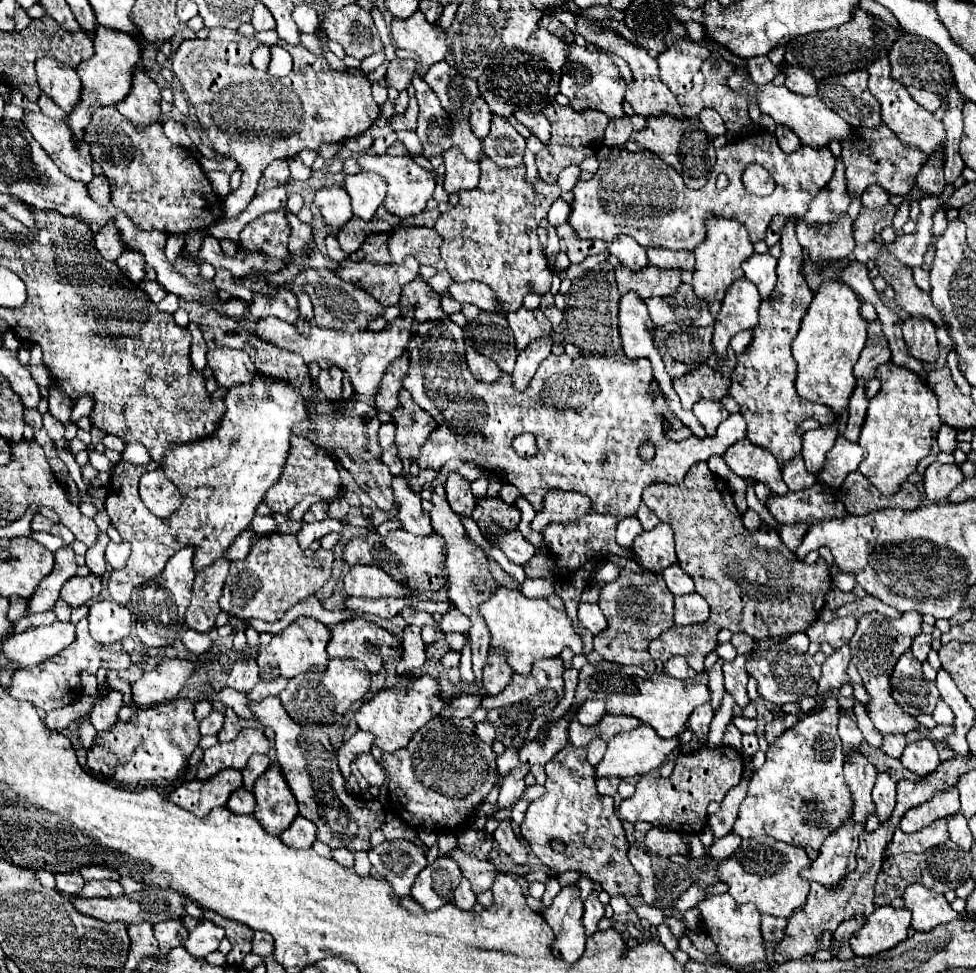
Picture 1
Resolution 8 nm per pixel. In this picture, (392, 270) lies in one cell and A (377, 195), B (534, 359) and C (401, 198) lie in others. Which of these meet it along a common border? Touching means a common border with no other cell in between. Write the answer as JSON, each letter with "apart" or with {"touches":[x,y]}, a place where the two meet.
{"A":"apart","B":"apart","C":"apart"}

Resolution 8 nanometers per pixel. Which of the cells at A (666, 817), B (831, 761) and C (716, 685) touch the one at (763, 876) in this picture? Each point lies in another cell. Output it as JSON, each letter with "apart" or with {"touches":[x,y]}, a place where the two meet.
{"A":"apart","B":{"touches":[776,839]},"C":"apart"}

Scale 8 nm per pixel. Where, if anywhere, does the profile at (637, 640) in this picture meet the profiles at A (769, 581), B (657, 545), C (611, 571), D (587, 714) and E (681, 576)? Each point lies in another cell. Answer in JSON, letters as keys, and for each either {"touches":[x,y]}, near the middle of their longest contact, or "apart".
{"A":{"touches":[652,640]},"B":{"touches":[653,570]},"C":{"touches":[612,580]},"D":"apart","E":{"touches":[666,585]}}

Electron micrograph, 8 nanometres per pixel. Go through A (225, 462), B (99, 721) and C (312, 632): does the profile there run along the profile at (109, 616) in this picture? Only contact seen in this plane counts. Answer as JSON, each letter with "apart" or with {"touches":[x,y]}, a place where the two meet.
{"A":{"touches":[117,602]},"B":"apart","C":"apart"}

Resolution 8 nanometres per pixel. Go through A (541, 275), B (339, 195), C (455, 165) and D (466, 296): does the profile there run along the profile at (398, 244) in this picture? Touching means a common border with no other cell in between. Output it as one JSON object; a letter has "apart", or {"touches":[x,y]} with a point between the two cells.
{"A":{"touches":[440,239]},"B":"apart","C":"apart","D":"apart"}

